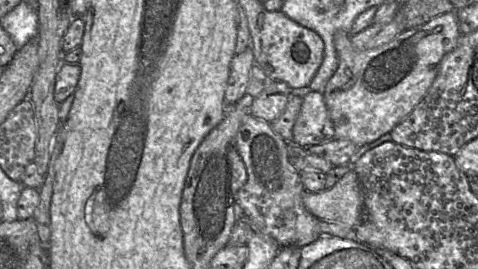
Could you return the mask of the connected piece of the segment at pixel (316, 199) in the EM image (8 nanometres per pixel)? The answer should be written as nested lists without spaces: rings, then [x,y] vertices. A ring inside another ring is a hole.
[[[351,169],[332,188],[317,193],[305,191],[305,208],[319,220],[351,229],[363,221],[363,196],[357,174]]]

